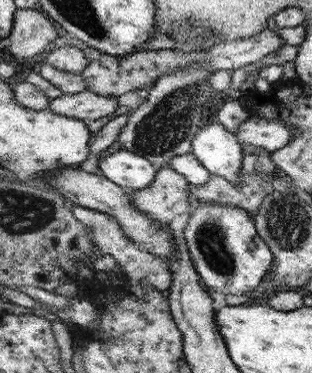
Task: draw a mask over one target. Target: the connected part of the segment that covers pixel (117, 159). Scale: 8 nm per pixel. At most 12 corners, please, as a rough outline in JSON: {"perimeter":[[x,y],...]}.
{"perimeter":[[125,149],[100,158],[98,170],[130,192],[157,178],[150,159]]}

